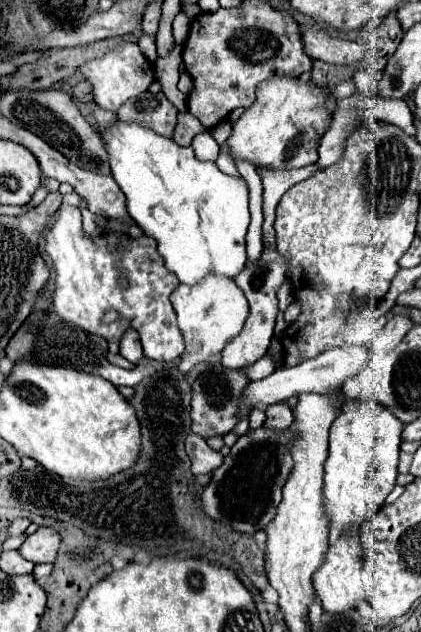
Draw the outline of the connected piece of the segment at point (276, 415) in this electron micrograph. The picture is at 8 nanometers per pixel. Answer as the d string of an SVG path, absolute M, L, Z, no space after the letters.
M278 402L278 404L272 404L268 406L266 410L266 422L264 422L264 428L276 428L276 430L286 430L290 424L292 424L292 410L284 404L284 402Z

